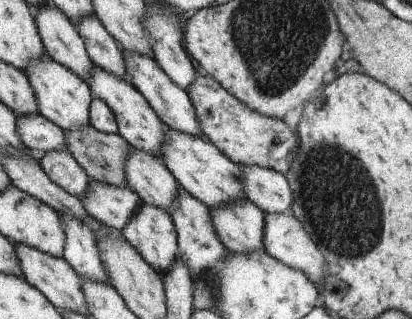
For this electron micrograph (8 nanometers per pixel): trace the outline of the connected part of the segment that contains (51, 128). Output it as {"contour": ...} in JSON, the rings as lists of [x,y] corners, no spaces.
{"contour":[[[41,113],[18,117],[18,131],[22,143],[34,154],[67,149],[63,129]]]}

